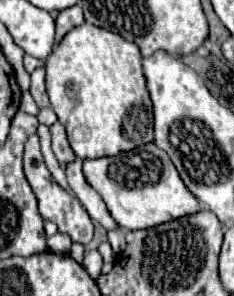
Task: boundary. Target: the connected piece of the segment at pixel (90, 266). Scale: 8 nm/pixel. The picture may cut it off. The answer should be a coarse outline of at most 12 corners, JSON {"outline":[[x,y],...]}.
{"outline":[[97,249],[85,255],[83,267],[91,279],[101,275],[103,259]]}

